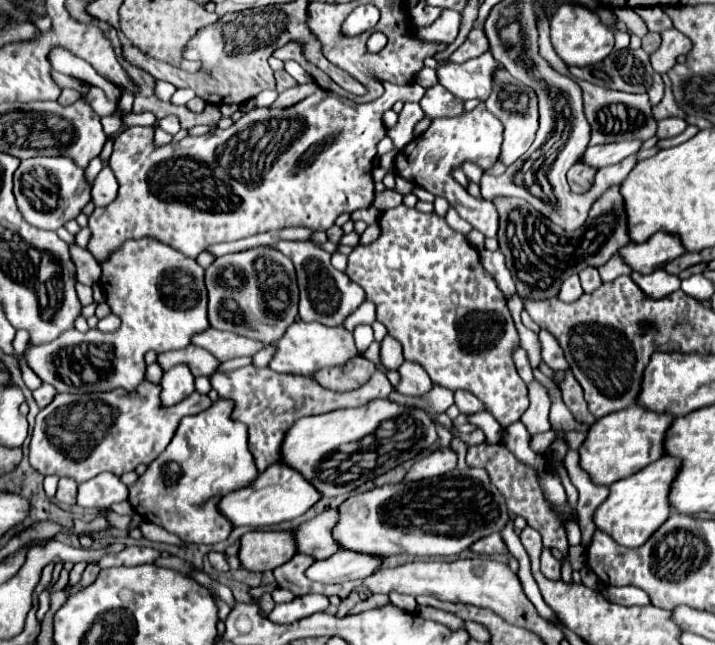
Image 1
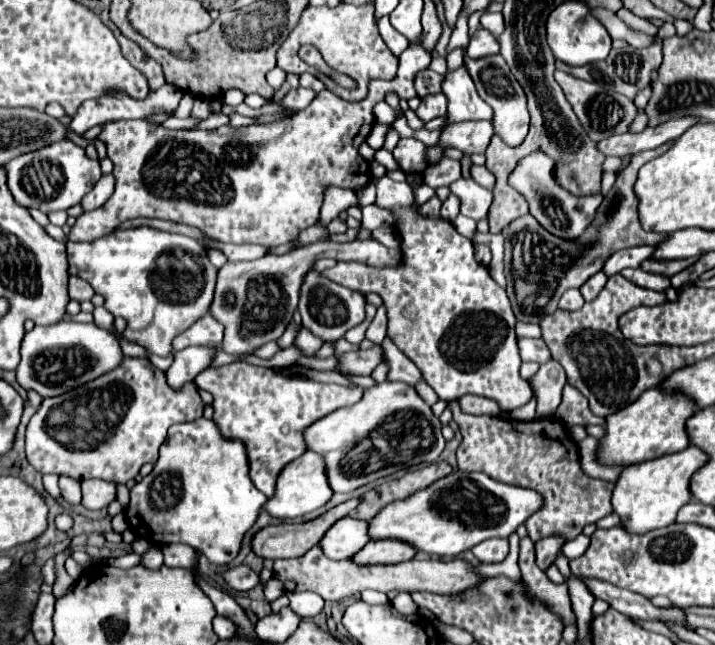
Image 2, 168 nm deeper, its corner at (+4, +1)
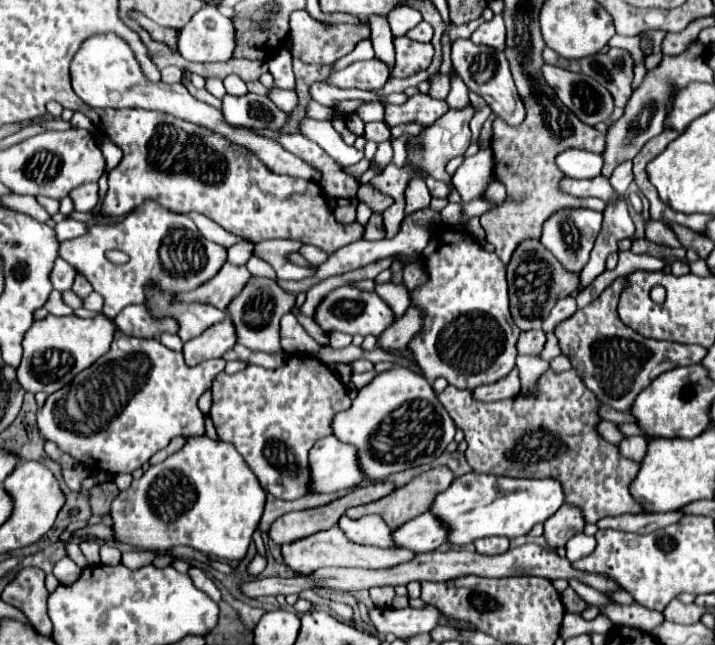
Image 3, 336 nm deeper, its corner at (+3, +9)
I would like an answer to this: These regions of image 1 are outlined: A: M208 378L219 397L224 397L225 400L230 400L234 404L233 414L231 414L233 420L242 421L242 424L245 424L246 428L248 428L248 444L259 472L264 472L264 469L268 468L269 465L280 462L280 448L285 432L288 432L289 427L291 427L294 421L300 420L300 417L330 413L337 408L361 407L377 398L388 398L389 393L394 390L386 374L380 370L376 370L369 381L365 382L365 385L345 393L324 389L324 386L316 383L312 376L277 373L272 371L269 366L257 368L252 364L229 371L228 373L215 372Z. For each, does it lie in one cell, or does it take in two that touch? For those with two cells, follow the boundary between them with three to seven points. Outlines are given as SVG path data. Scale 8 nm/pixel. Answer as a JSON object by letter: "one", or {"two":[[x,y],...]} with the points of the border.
{"A":"one"}

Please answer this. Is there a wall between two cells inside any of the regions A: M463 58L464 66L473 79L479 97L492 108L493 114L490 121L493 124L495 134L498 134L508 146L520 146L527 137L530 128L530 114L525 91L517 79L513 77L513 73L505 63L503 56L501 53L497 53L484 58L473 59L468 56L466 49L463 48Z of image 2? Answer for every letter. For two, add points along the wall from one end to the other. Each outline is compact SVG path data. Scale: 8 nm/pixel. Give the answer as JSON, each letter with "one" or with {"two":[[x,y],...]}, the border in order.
{"A":"one"}

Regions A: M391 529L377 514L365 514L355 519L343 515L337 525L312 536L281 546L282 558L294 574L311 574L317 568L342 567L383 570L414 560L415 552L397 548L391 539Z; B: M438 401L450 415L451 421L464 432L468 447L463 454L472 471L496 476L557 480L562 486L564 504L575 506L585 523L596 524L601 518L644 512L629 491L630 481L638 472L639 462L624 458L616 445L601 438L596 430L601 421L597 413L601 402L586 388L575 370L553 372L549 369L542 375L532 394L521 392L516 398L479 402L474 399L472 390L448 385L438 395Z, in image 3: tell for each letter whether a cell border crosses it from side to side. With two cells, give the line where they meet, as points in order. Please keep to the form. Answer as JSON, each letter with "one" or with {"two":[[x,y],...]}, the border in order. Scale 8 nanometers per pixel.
{"A":{"two":[[337,525],[348,539],[356,543],[379,547],[394,547]]},"B":"one"}

